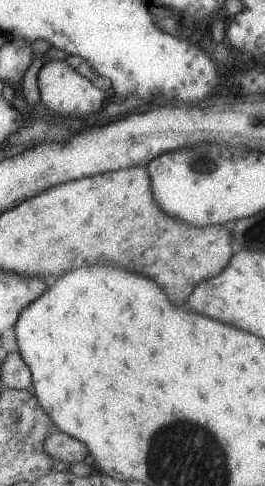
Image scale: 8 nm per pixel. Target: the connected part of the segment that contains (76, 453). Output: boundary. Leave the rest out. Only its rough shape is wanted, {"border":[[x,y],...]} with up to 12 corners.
{"border":[[56,430],[43,440],[50,458],[69,465],[88,454],[82,442]]}

